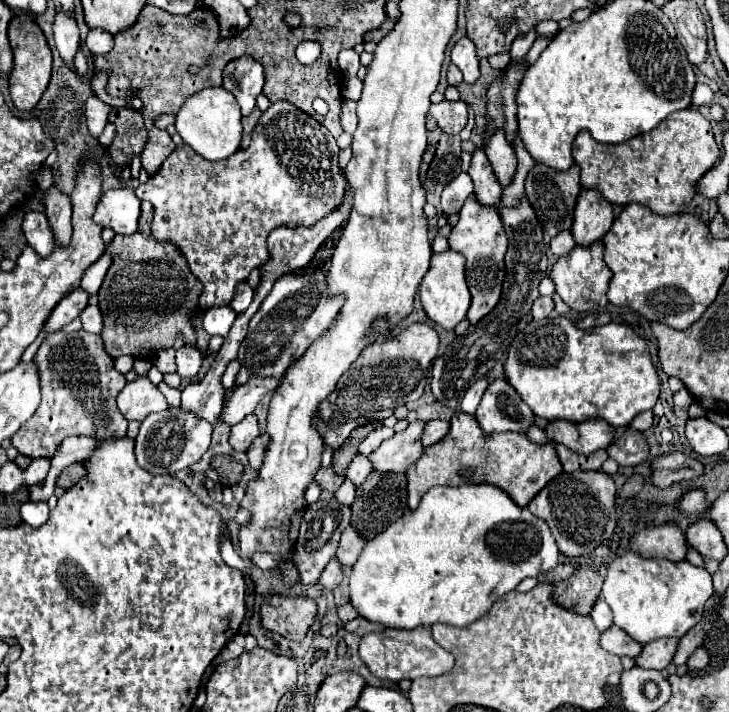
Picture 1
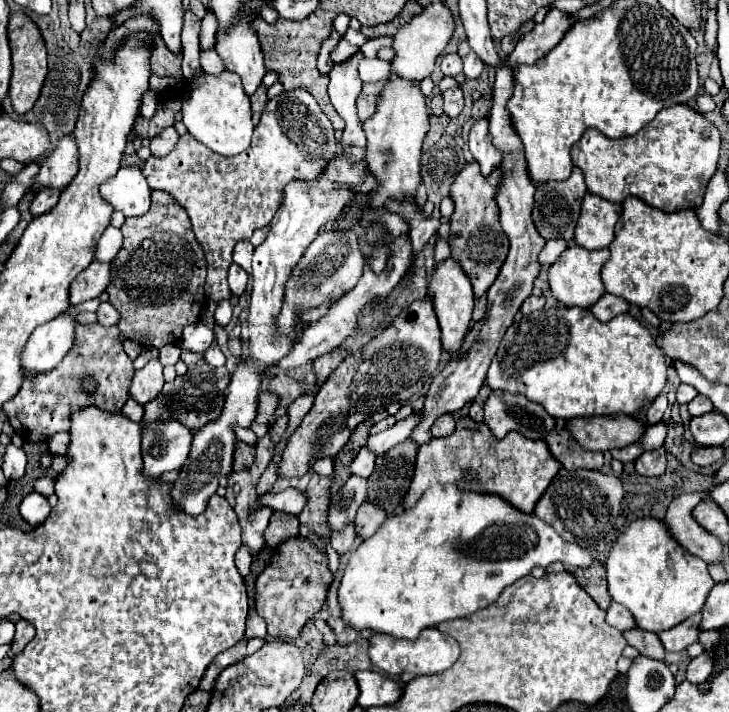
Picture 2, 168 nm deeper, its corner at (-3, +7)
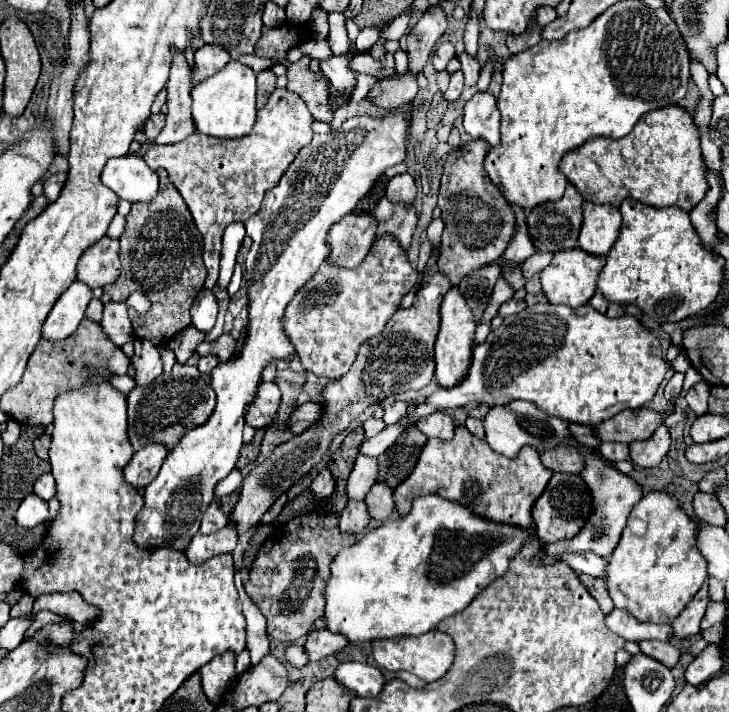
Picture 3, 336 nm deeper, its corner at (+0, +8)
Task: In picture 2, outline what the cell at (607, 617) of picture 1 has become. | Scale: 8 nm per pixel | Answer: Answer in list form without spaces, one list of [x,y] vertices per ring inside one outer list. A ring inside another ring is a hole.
[[[611,601],[609,609],[607,609],[607,623],[619,631],[627,631],[627,629],[633,629],[635,627],[635,621],[633,621],[633,615],[629,613],[629,609],[625,609],[623,605]]]

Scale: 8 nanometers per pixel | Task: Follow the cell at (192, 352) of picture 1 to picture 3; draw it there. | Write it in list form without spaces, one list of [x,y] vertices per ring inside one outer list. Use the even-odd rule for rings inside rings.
[[[202,288],[198,292],[198,296],[194,298],[194,304],[190,308],[190,314],[192,314],[192,324],[198,330],[208,332],[214,326],[216,314],[218,314],[218,302],[216,302],[214,292],[208,290],[208,288]]]

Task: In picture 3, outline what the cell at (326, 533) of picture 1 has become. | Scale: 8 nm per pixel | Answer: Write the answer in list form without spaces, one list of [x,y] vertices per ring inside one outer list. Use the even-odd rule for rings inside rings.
[[[358,454],[356,462],[354,462],[354,468],[352,468],[352,474],[348,478],[346,492],[348,492],[350,498],[362,500],[370,492],[370,488],[376,480],[378,480],[378,462],[376,462],[376,458],[368,458],[368,456]]]

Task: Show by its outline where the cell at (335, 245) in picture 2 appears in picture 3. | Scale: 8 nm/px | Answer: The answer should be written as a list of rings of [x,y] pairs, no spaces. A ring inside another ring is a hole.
[[[348,214],[332,226],[332,232],[328,238],[330,238],[330,248],[332,248],[328,258],[336,266],[356,268],[366,258],[376,238],[374,216]]]

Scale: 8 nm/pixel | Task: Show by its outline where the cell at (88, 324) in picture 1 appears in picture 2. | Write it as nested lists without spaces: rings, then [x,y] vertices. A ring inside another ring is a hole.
[[[101,303],[97,309],[97,323],[101,325],[115,325],[119,321],[119,313],[111,303]]]

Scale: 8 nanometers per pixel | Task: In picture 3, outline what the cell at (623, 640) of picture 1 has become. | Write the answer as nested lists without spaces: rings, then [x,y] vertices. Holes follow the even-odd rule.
[[[644,640],[644,642],[640,642],[640,650],[642,650],[646,656],[662,662],[662,664],[668,666],[668,668],[674,668],[674,666],[680,662],[680,650],[678,650],[676,646],[672,646],[670,642]]]

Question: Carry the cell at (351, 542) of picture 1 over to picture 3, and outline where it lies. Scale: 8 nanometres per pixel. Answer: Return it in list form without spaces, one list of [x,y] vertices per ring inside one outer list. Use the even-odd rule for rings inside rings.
[[[376,482],[372,486],[372,490],[366,494],[366,504],[368,504],[368,510],[370,510],[370,516],[372,520],[378,520],[378,522],[384,522],[392,510],[394,510],[394,500],[392,500],[392,488],[388,484],[382,484],[382,482]]]

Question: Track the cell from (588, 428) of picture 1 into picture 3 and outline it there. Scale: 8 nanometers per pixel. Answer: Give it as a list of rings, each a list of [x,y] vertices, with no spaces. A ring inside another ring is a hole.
[[[634,408],[630,412],[620,412],[618,416],[604,420],[596,436],[602,442],[634,442],[648,440],[658,426],[664,424],[664,414],[652,408]]]

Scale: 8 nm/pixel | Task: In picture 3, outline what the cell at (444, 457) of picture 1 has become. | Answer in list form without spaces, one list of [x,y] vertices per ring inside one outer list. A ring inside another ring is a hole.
[[[464,426],[456,428],[456,436],[450,442],[430,438],[422,448],[416,468],[394,490],[394,502],[400,516],[410,512],[412,500],[426,494],[438,494],[450,502],[468,508],[472,514],[500,524],[518,528],[532,526],[532,504],[544,492],[552,472],[542,466],[538,452],[532,446],[524,446],[516,458],[506,458],[494,452],[484,438],[472,436]]]

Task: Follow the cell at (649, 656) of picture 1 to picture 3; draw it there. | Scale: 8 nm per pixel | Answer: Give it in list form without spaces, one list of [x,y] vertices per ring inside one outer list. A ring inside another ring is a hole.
[[[708,582],[698,590],[698,594],[694,596],[694,600],[690,600],[690,604],[674,618],[674,636],[676,638],[686,638],[692,634],[700,632],[700,622],[704,618],[706,606],[708,606],[710,598],[708,598]]]

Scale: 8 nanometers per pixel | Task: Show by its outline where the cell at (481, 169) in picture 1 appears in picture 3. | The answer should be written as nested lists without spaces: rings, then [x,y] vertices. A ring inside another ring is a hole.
[[[476,92],[464,106],[464,130],[470,138],[484,138],[490,146],[500,140],[500,112],[490,92]]]

